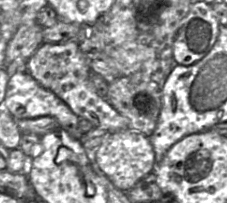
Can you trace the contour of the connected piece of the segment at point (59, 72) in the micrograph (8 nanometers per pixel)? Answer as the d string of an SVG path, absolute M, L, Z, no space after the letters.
M76 41L43 42L26 64L27 73L41 86L54 92L78 117L85 118L94 126L108 132L129 128L129 120L121 115L107 99L95 92L89 80L90 59L83 54Z

